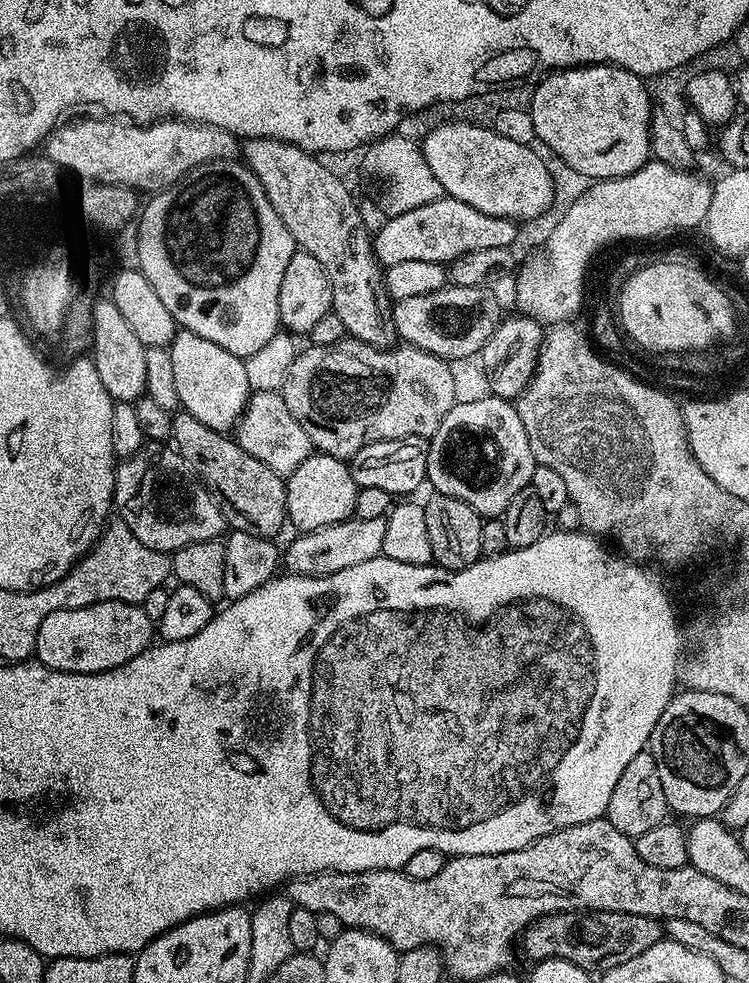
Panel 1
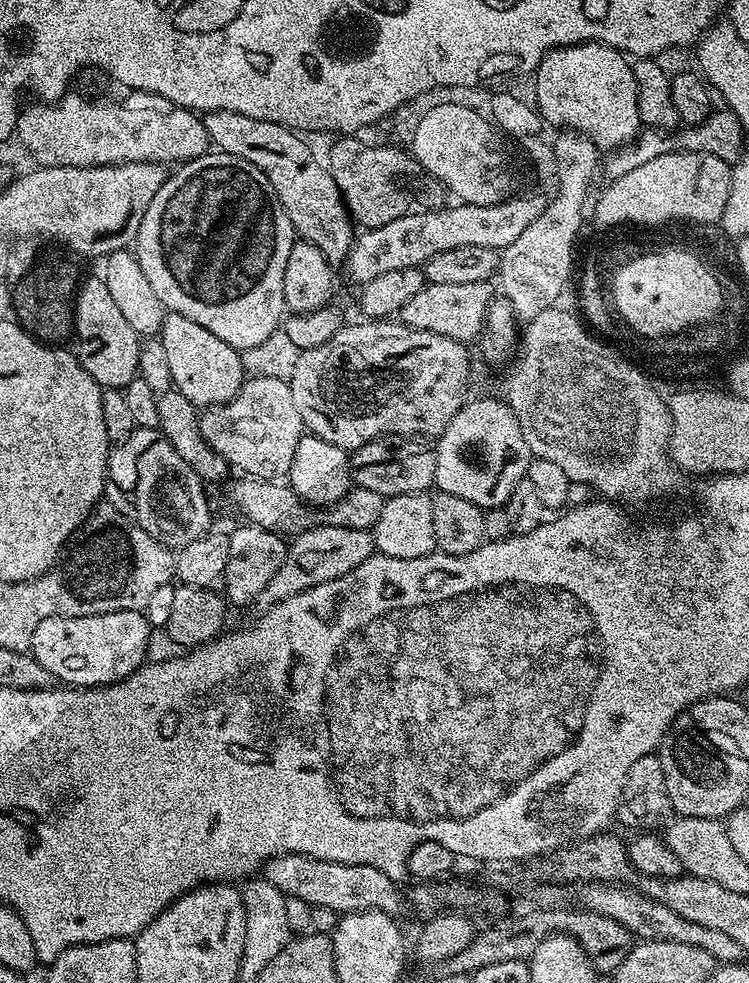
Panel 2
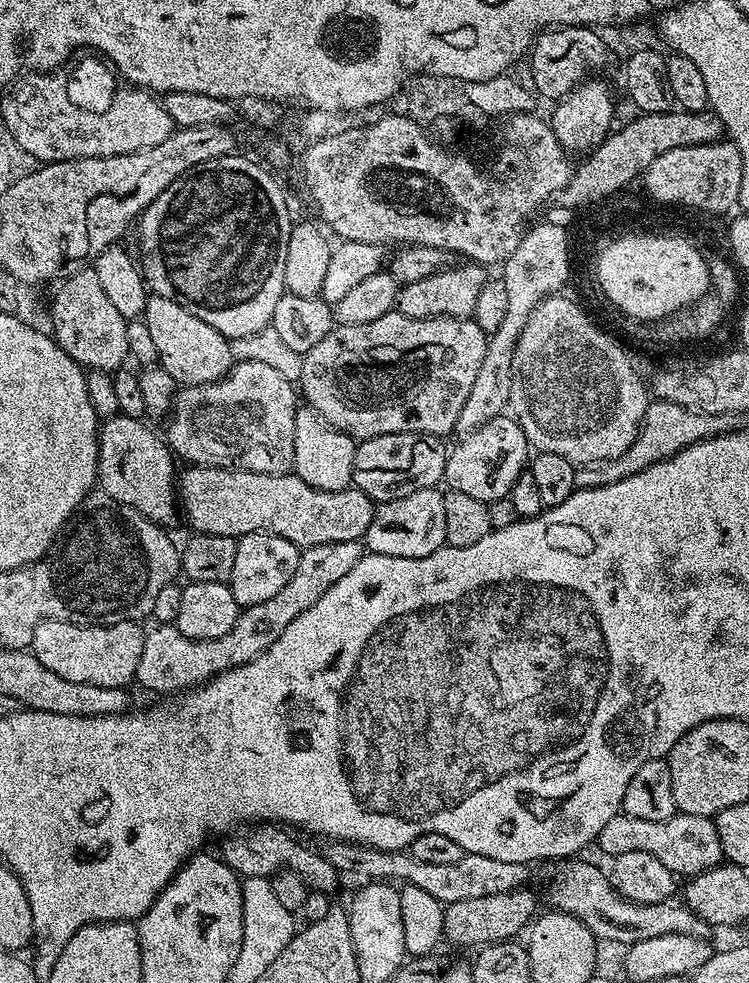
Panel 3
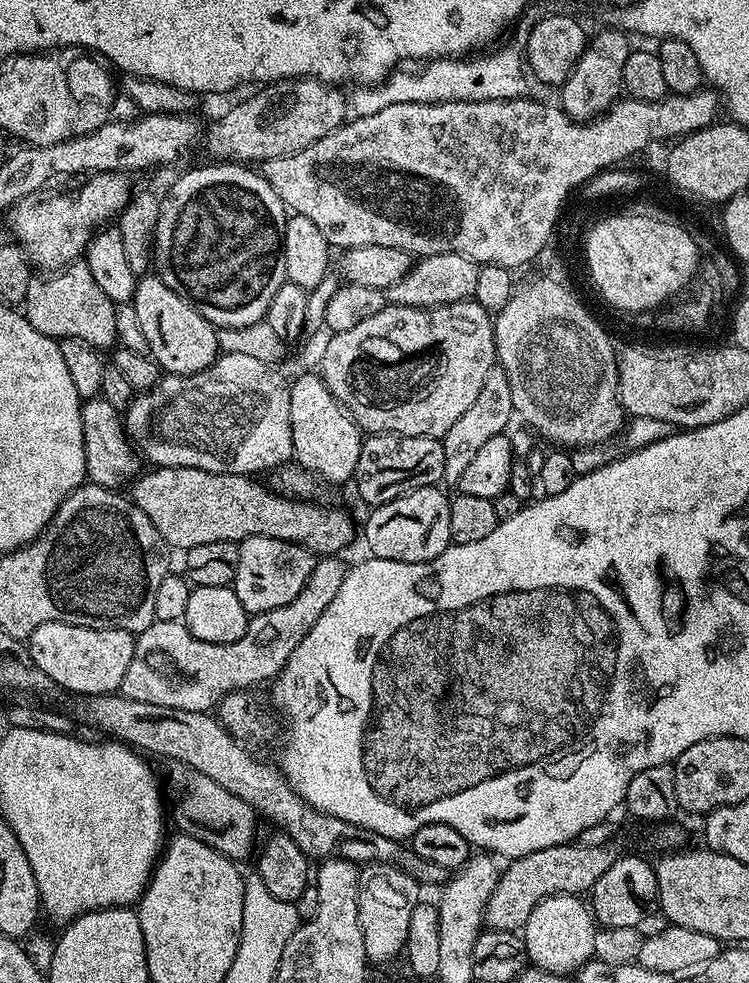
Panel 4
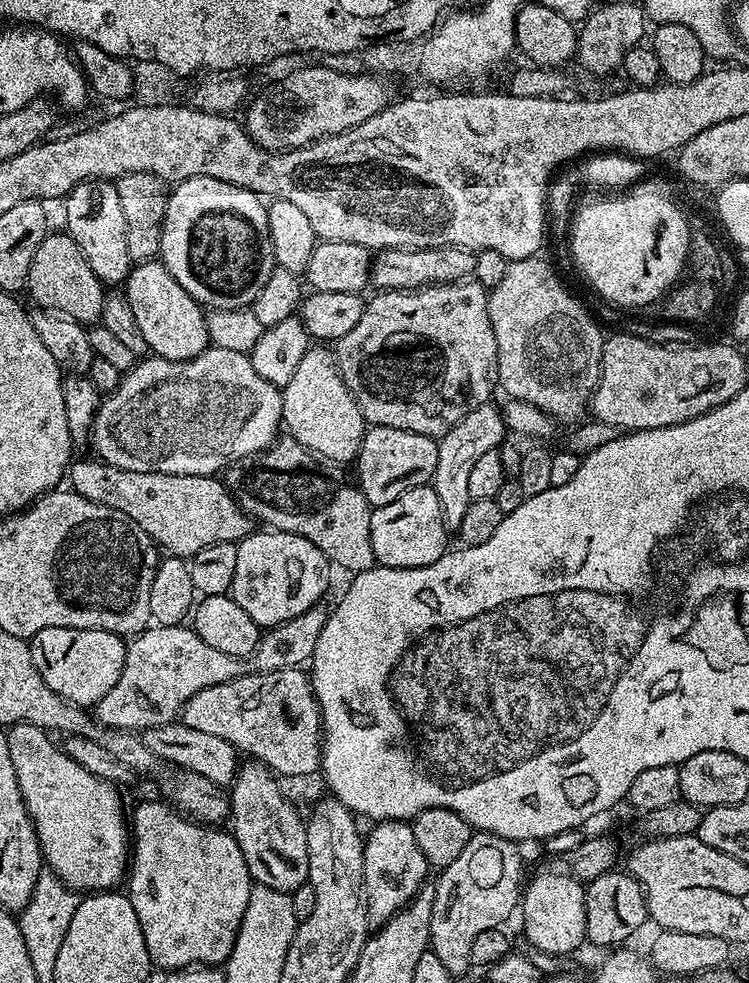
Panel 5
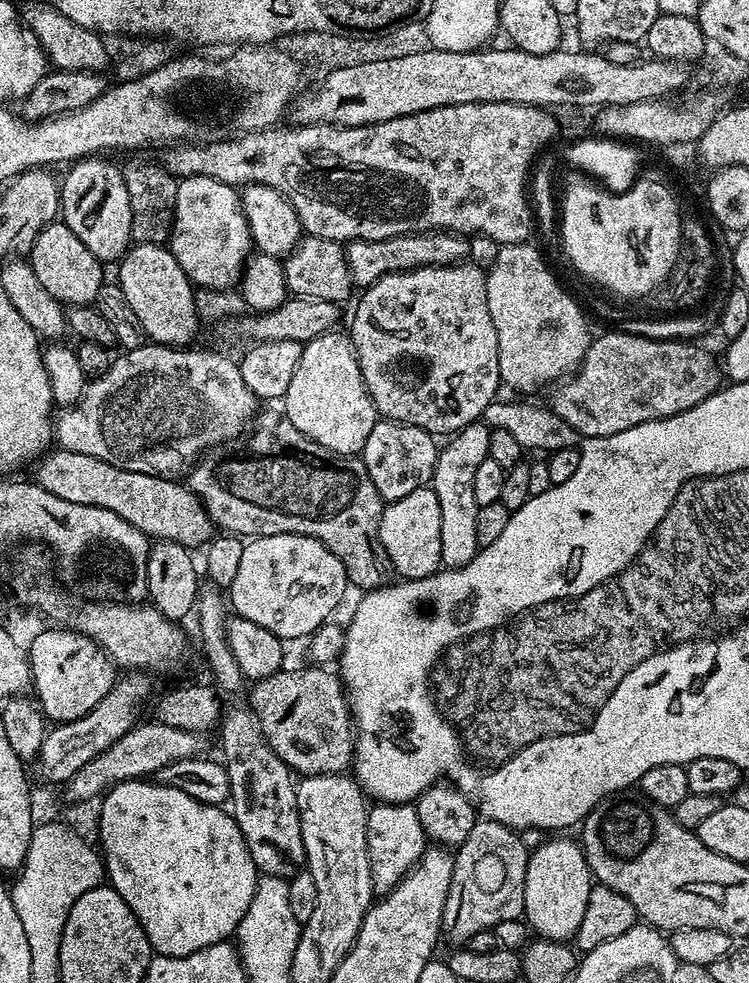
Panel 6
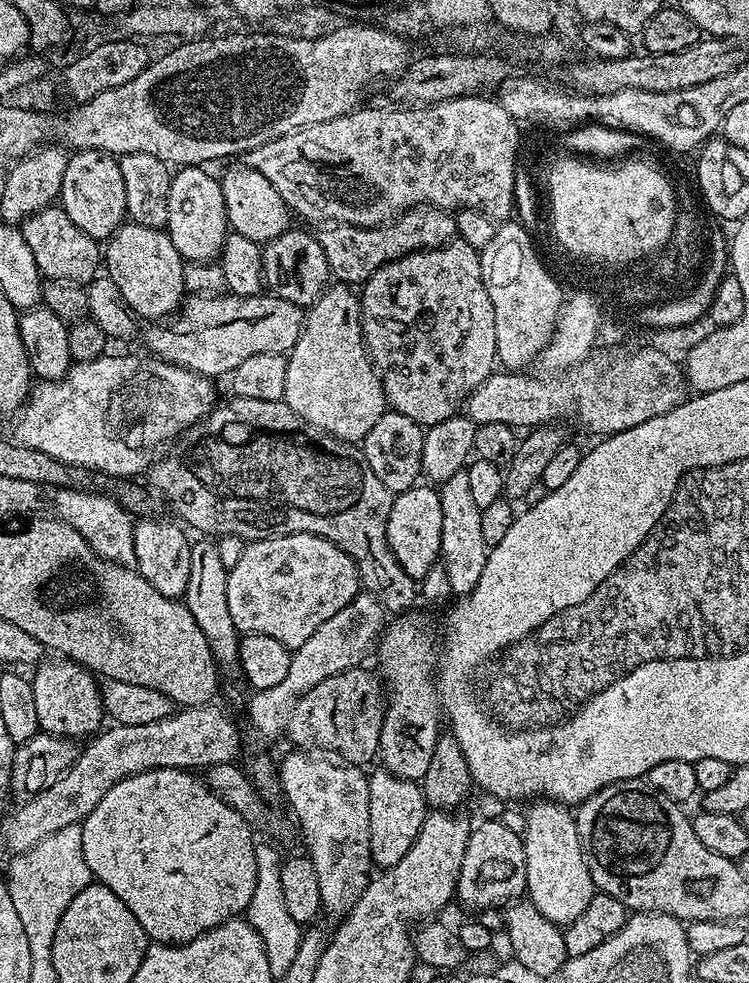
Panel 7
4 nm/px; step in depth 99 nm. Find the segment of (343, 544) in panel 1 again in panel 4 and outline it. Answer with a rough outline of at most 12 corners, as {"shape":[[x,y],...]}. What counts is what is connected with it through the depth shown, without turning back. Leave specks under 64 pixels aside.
{"shape":[[317,559],[294,602],[255,613],[238,642],[155,620],[119,695],[208,712],[271,681],[346,564]]}

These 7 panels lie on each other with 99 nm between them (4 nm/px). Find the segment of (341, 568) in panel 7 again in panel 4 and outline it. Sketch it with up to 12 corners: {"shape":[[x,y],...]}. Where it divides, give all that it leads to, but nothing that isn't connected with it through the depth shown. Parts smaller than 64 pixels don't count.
{"shape":[[278,538],[239,541],[238,602],[250,614],[294,602],[317,562]]}

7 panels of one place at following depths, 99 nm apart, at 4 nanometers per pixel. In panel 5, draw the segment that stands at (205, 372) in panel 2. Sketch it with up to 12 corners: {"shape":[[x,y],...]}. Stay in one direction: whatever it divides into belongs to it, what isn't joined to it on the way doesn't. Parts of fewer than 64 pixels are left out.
{"shape":[[159,259],[126,291],[151,355],[189,360],[210,347],[205,309]]}

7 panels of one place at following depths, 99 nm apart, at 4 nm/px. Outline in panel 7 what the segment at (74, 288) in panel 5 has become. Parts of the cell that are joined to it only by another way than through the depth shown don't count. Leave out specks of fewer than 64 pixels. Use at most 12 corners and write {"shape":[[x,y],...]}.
{"shape":[[51,206],[22,231],[49,281],[86,286],[101,245]]}

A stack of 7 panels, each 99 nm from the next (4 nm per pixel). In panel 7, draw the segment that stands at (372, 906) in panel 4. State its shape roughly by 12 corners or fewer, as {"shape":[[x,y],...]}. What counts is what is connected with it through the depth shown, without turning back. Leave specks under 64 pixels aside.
{"shape":[[387,770],[368,776],[370,854],[402,862],[429,814],[424,789]]}

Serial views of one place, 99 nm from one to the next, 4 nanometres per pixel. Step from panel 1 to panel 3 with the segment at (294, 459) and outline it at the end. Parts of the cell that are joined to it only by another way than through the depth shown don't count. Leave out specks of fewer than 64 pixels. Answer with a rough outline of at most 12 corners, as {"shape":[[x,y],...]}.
{"shape":[[236,362],[177,391],[166,443],[192,466],[293,471],[298,392]]}

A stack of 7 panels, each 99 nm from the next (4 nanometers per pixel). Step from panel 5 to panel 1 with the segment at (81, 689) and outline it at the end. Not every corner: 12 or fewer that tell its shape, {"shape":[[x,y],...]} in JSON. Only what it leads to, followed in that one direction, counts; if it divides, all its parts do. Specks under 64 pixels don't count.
{"shape":[[141,605],[54,610],[34,656],[54,670],[105,672],[154,640]]}

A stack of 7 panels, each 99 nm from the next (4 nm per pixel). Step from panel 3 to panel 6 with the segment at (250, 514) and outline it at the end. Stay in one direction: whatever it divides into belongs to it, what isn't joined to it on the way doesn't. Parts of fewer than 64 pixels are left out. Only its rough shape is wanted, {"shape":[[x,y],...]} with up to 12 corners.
{"shape":[[61,447],[35,461],[50,494],[102,506],[153,541],[203,545],[208,511],[179,479]]}

